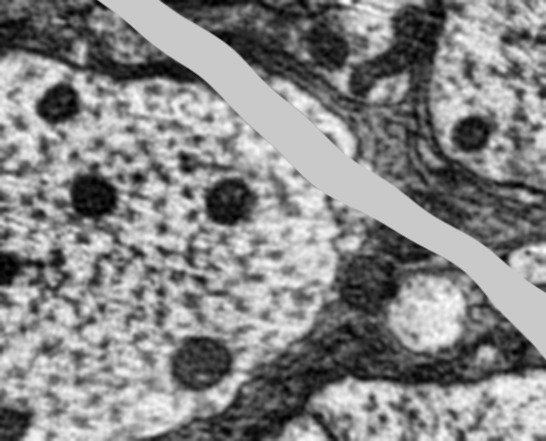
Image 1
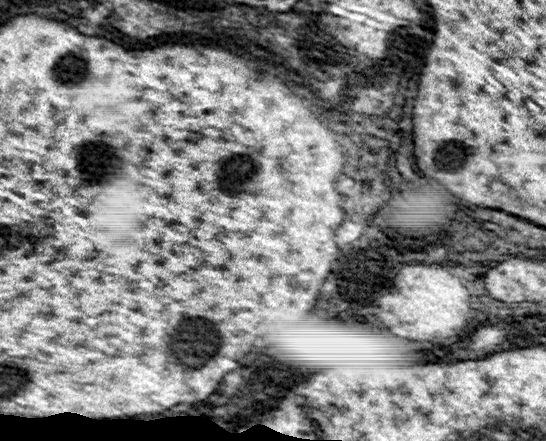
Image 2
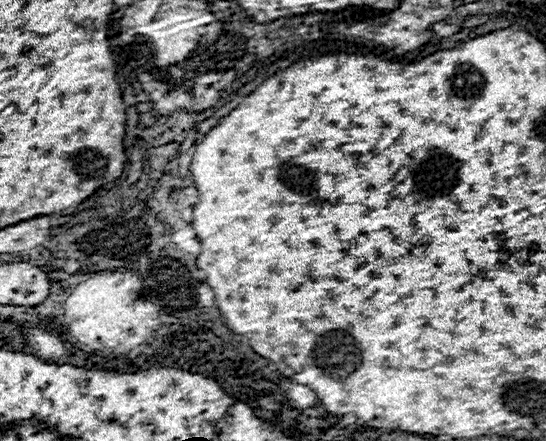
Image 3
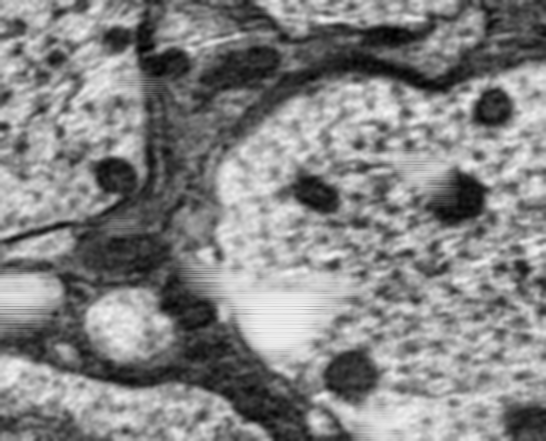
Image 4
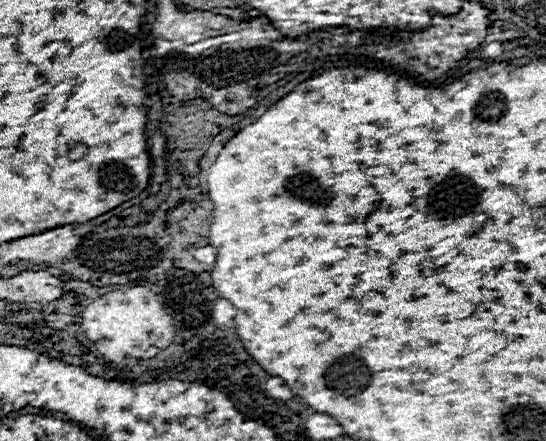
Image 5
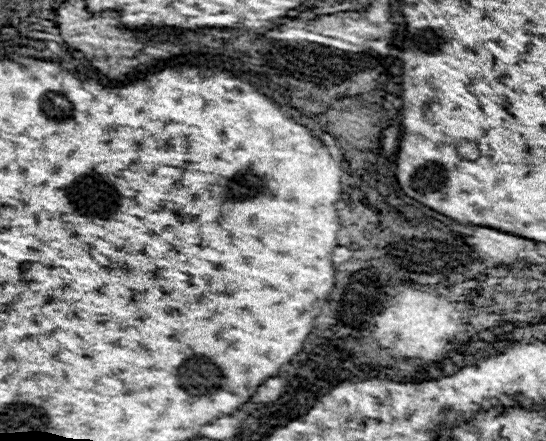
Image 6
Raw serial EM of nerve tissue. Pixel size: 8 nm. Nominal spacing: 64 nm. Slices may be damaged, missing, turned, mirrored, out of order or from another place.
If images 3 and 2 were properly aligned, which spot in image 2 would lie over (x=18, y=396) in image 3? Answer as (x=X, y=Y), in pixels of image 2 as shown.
(x=516, y=391)

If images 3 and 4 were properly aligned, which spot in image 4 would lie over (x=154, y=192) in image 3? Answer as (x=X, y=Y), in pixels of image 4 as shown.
(x=178, y=206)

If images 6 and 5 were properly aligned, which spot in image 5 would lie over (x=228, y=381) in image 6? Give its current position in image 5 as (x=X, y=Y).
(x=317, y=381)

